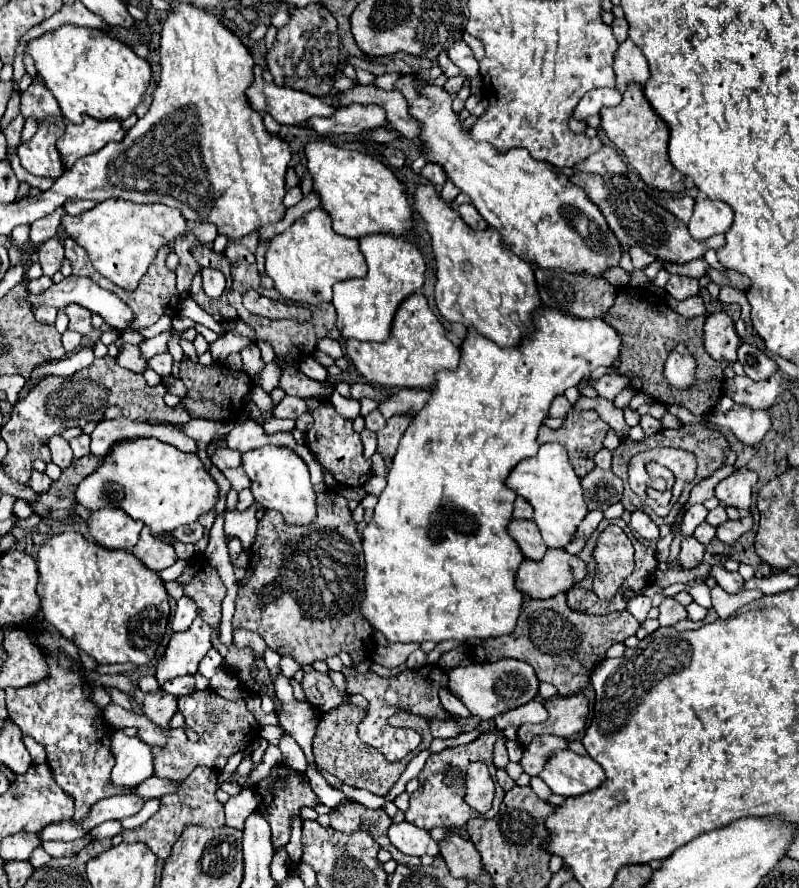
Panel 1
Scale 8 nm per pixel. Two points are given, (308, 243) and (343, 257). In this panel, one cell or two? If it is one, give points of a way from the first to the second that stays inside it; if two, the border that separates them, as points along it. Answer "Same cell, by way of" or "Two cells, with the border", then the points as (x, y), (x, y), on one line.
Same cell, by way of (326, 249)

